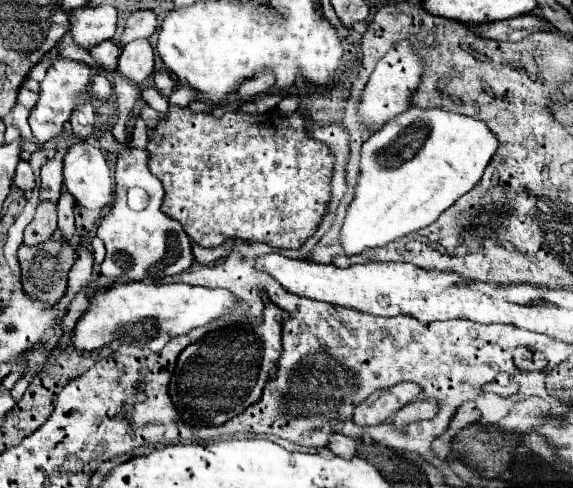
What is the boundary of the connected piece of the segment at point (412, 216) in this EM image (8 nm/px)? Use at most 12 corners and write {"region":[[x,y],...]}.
{"region":[[410,107],[362,145],[346,255],[424,229],[480,181],[484,123]]}

